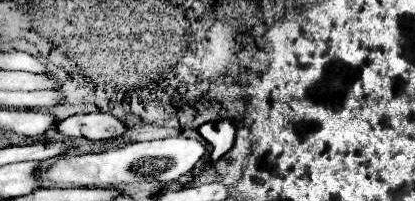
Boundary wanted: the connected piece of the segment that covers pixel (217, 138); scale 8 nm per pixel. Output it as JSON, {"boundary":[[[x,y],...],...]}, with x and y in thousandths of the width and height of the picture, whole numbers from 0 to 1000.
{"boundary":[[[552,597],[533,607],[499,607],[480,637],[480,667],[508,716],[508,776],[504,806],[518,816],[542,756],[557,746],[566,697],[566,627]]]}

